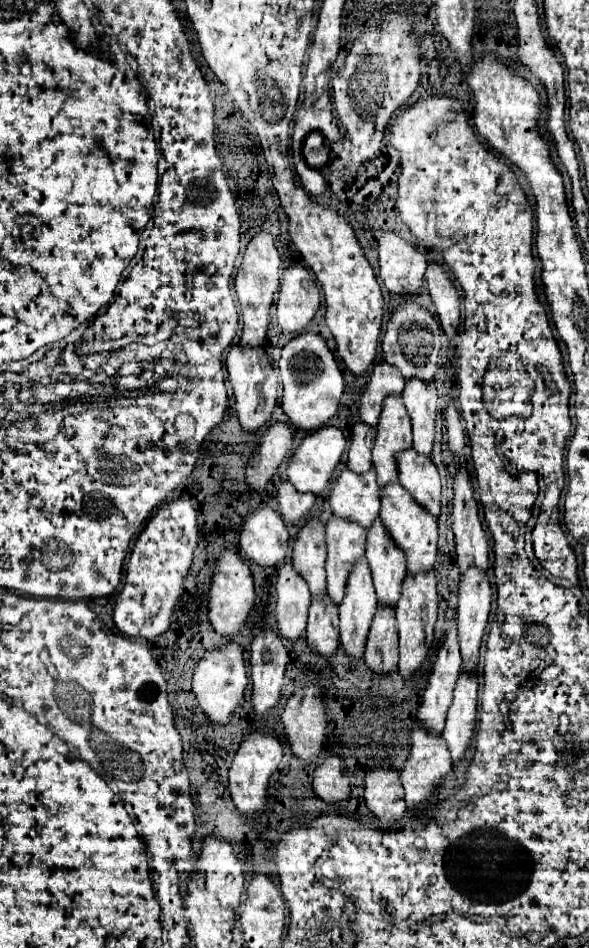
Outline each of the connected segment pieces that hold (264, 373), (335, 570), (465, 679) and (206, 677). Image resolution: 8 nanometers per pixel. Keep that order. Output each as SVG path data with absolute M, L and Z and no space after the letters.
M235 346L229 350L225 366L235 392L235 408L237 408L241 426L245 432L255 432L271 420L271 412L277 406L277 374L273 370L273 364L267 358L265 346L249 348L249 350Z
M331 516L327 522L327 594L341 604L353 562L365 556L367 530L347 518Z
M461 670L453 690L453 702L449 706L447 722L443 730L453 762L459 762L465 756L467 746L475 732L477 688L479 688L477 678L479 678L477 670L471 670L471 672Z
M229 642L221 648L205 652L199 658L195 672L193 672L193 692L197 696L199 706L203 708L207 716L211 716L211 720L225 724L231 718L233 710L243 700L245 686L247 686L247 668L243 660L243 648L239 644Z

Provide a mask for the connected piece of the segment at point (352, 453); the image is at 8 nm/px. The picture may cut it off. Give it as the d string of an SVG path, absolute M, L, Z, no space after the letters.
M357 422L353 426L353 436L351 436L351 446L347 454L347 466L357 472L365 474L371 468L371 448L375 440L375 428L369 428L365 422Z

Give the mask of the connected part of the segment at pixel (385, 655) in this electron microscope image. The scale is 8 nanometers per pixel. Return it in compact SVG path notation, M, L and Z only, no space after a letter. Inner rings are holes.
M377 602L377 612L373 616L367 644L365 644L365 660L377 674L389 674L393 666L399 662L397 650L397 620L395 608Z

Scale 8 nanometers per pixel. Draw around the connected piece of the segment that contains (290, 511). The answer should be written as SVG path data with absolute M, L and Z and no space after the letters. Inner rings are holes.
M289 480L277 484L277 504L285 522L295 524L309 516L317 496L313 492L297 492Z

